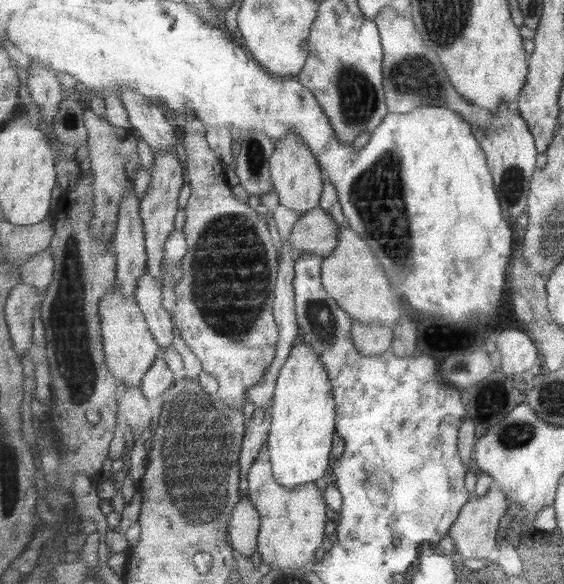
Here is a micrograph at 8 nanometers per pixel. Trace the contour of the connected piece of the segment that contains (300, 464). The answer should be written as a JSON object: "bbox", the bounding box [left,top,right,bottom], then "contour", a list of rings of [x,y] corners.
{"bbox":[270,338,338,489],"contour":[[[299,338],[282,368],[274,398],[273,426],[270,434],[274,476],[281,485],[295,489],[316,483],[331,474],[331,452],[338,432],[338,405],[331,372],[323,364],[319,352]]]}

